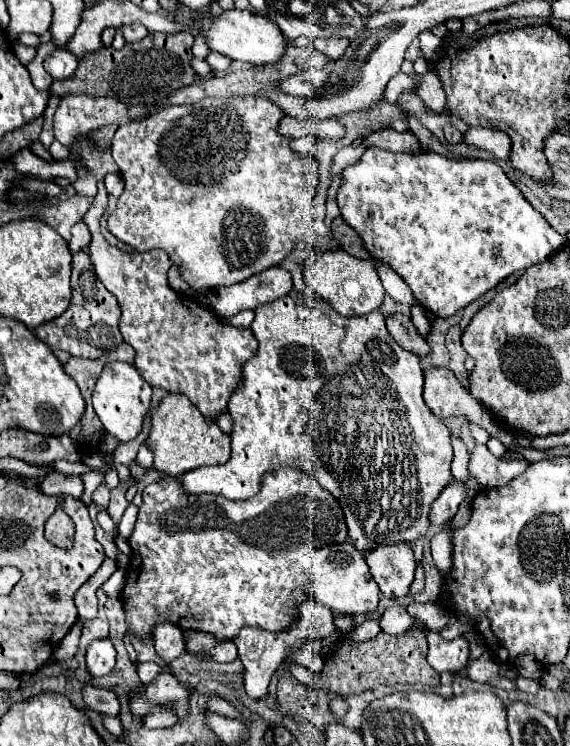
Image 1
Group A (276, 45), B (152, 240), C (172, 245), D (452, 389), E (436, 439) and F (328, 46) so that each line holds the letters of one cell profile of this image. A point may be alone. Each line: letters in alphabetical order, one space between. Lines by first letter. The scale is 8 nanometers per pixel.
A
B C
D
E
F

